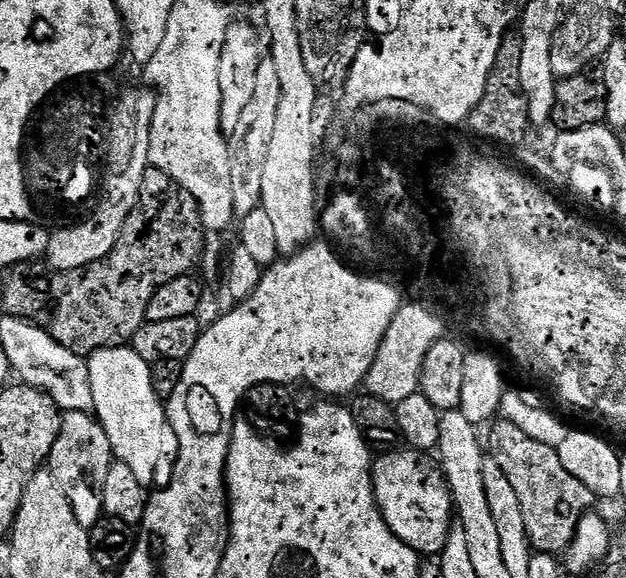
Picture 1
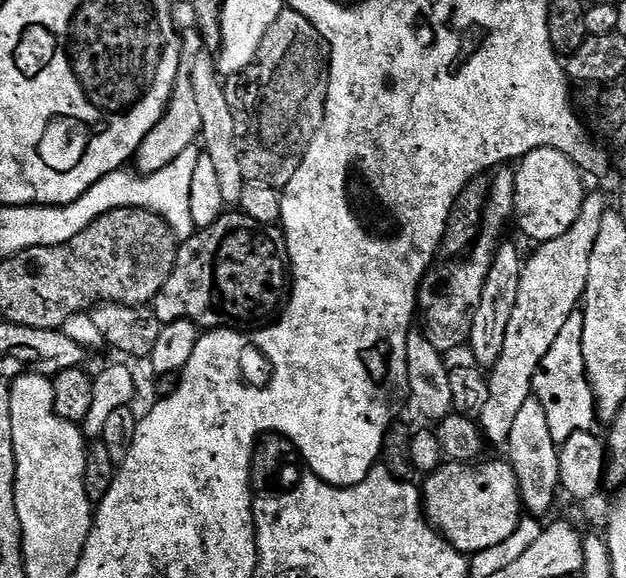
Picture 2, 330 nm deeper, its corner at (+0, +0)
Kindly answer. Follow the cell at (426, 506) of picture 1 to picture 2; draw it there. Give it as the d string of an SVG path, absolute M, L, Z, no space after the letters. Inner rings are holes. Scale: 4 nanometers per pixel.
M507 459L488 460L483 462L445 462L433 472L427 473L425 484L422 484L422 503L428 523L443 536L450 546L465 554L475 554L489 550L490 547L504 542L512 535L522 519L522 505L519 484Z

